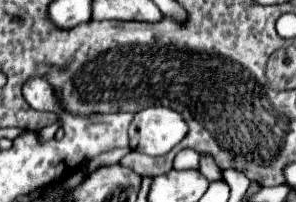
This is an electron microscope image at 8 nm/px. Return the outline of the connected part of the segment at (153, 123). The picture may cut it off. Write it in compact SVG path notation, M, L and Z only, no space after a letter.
M148 107L134 115L130 149L144 155L166 155L188 133L184 119L166 107Z

